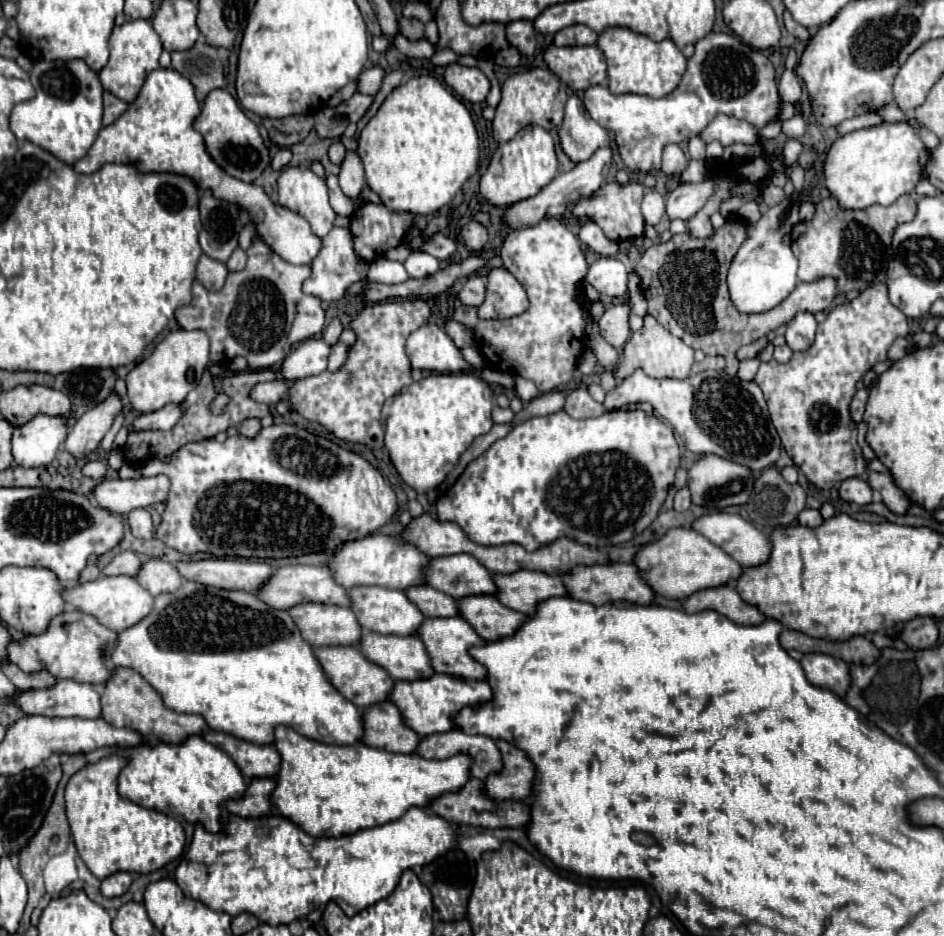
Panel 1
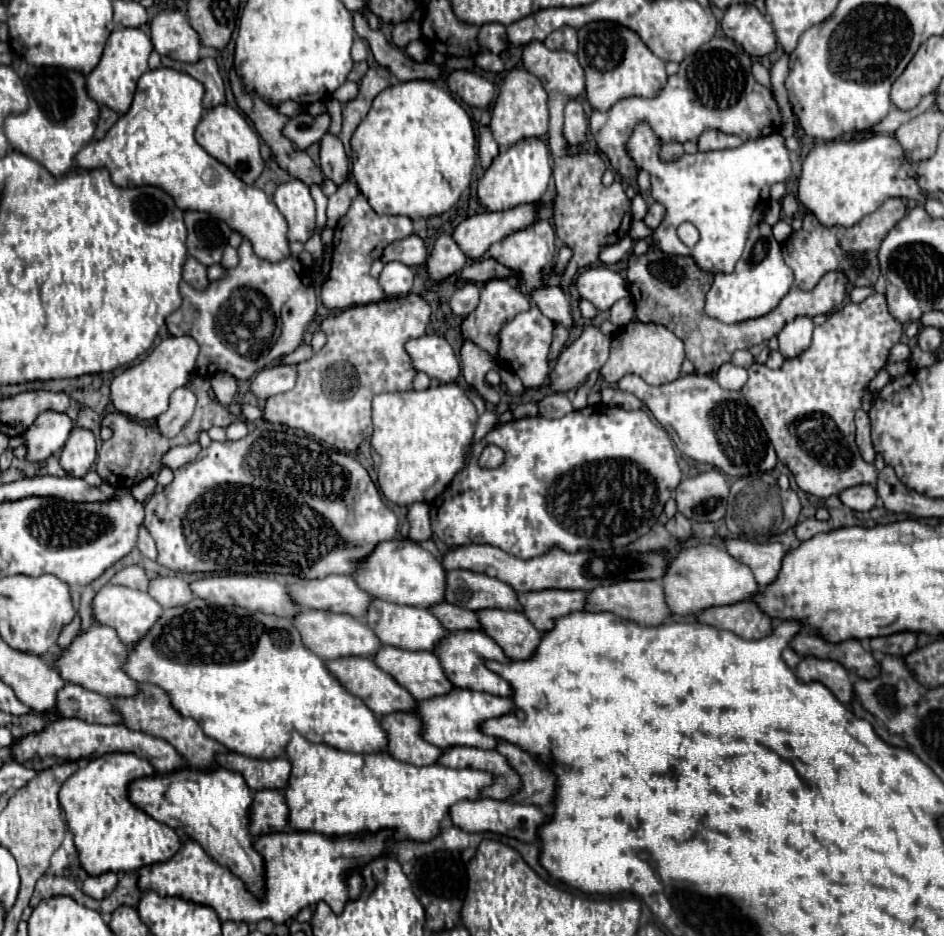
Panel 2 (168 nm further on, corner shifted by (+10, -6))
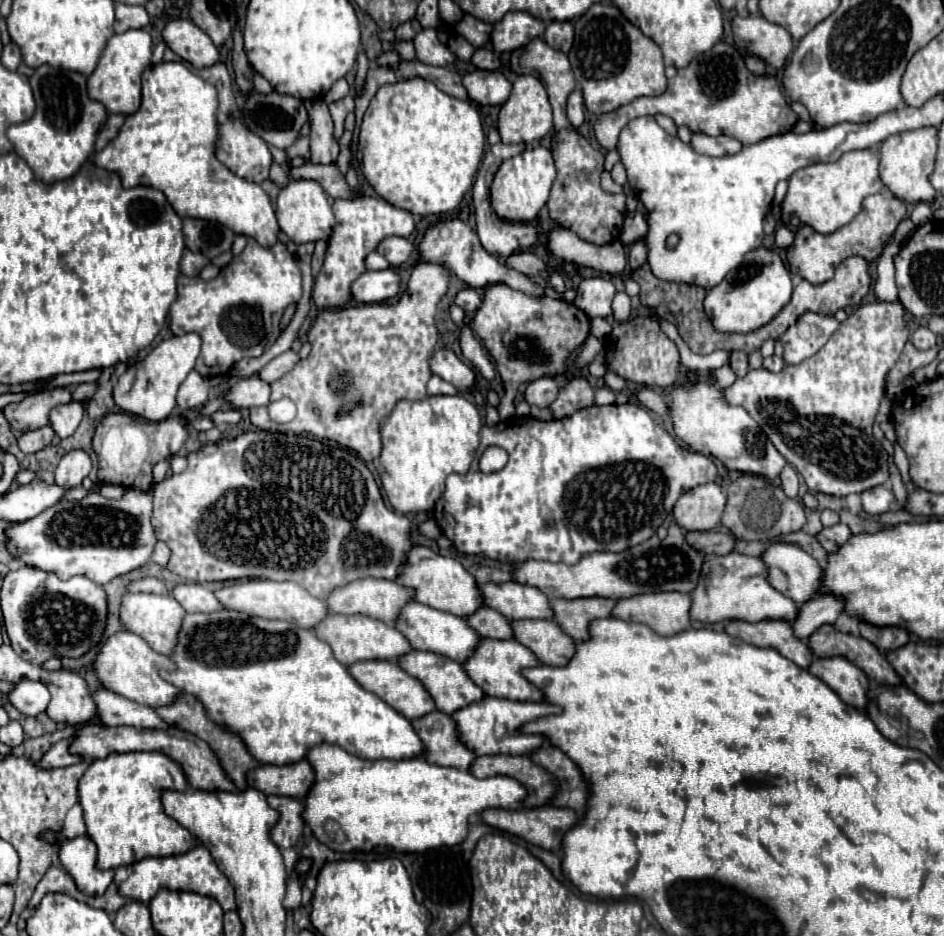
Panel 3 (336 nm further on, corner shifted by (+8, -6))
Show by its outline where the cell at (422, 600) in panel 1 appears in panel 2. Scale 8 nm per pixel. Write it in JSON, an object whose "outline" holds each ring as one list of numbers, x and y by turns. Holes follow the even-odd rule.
{"outline":[[436,603,428,607,428,611,442,623,446,631,458,629,478,629,478,617,474,611,450,605,450,603]]}

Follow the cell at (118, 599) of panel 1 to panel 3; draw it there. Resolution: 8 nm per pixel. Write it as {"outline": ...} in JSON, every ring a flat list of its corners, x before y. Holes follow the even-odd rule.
{"outline":[[126,593,120,607,120,619,128,631,140,635,148,641,154,651,172,657,178,641,178,633,182,629,182,619,186,611,172,595,150,595,150,593]]}

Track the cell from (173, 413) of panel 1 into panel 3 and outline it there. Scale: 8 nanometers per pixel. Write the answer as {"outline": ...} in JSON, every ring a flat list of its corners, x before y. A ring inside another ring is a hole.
{"outline":[[190,371,178,389,178,407,182,409,202,407,208,401,208,393,210,393,208,379,202,377,198,371]]}

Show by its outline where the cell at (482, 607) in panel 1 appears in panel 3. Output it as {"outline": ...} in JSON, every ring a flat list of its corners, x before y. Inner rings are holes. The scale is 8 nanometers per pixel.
{"outline":[[512,621,516,627,516,641,526,645,546,665,566,665,576,653,576,641,562,631,556,621]]}

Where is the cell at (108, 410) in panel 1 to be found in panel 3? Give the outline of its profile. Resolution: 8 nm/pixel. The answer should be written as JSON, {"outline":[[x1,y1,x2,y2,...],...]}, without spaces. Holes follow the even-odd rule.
{"outline":[[80,449,70,451,60,459,60,463,54,471,54,483,64,489,78,487,82,483,82,479,88,477,90,469,92,469,92,461,84,451,80,451]]}

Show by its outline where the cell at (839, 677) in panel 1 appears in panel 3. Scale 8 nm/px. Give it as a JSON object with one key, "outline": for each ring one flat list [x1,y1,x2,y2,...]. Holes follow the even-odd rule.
{"outline":[[814,659,808,671,828,683,828,687,832,687,832,691,836,691,844,703,856,709,864,709,868,705,868,677,848,659]]}

